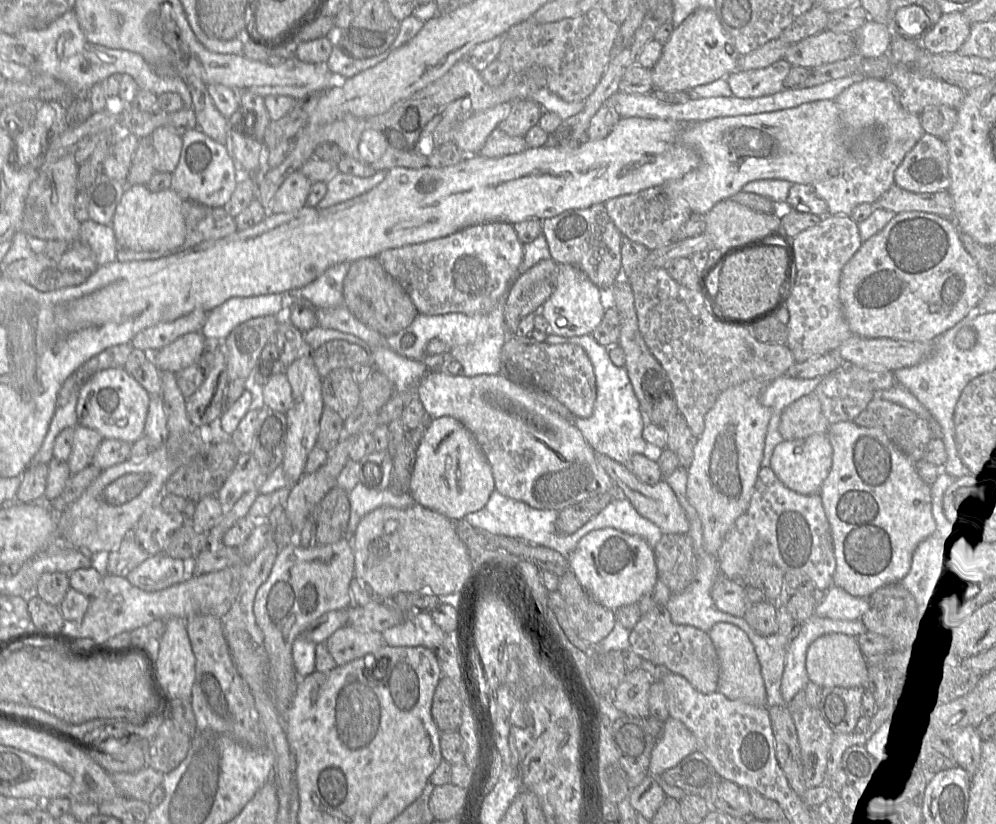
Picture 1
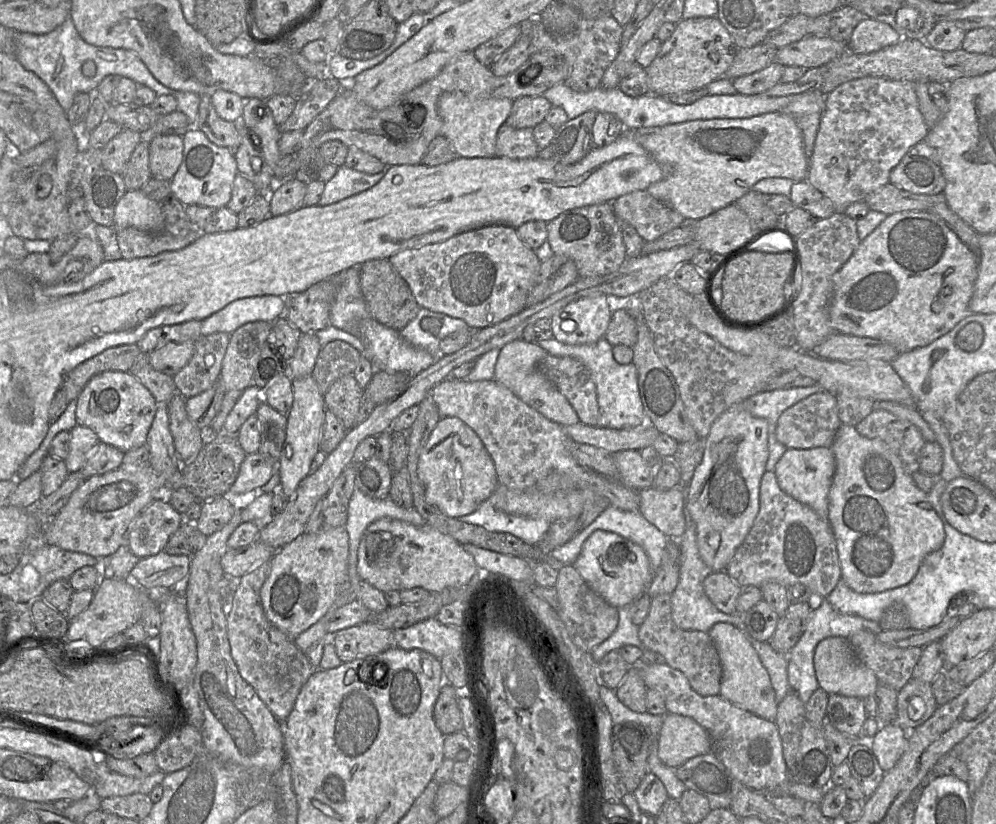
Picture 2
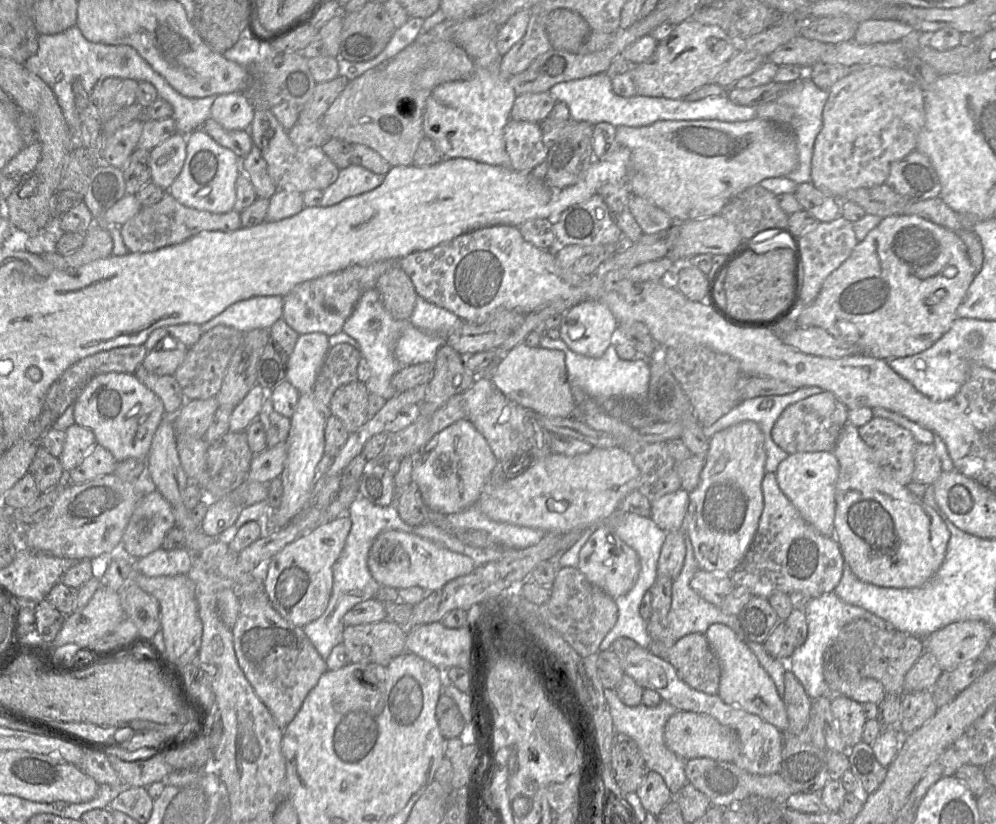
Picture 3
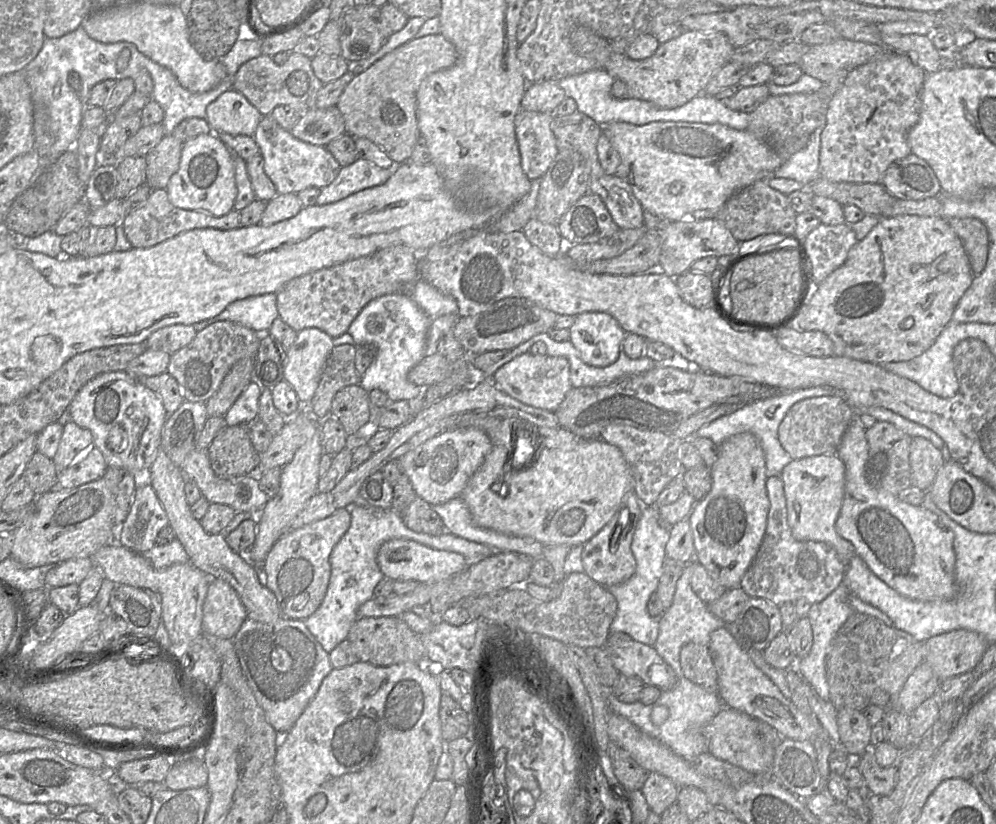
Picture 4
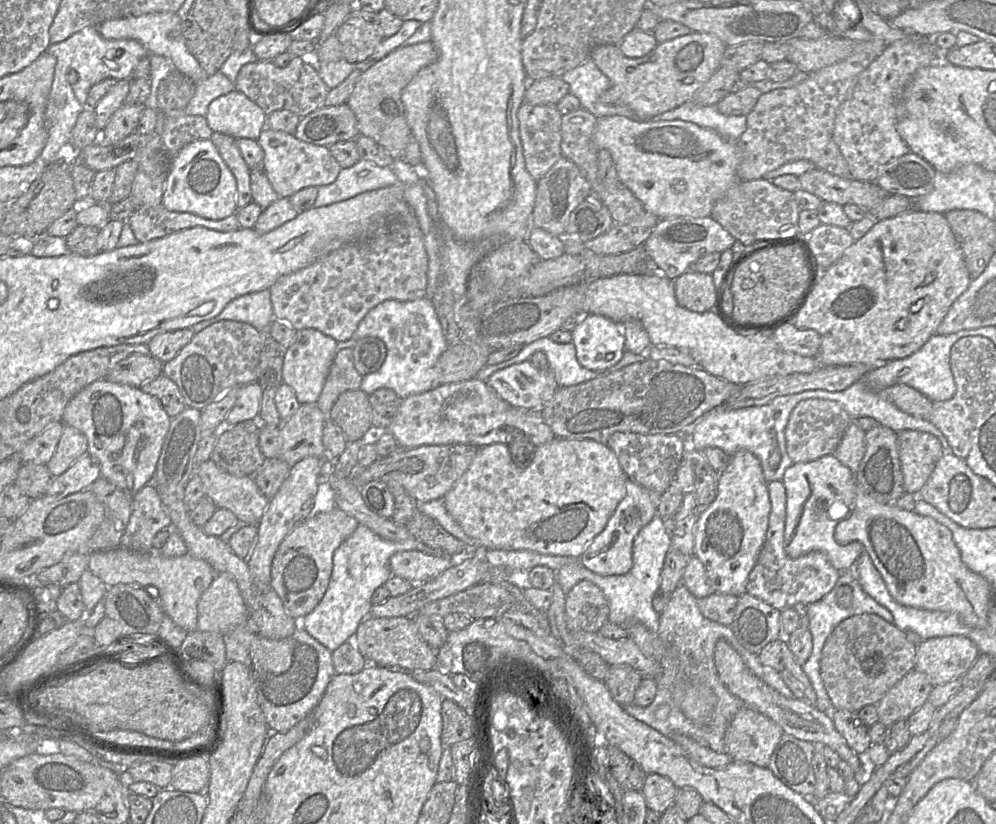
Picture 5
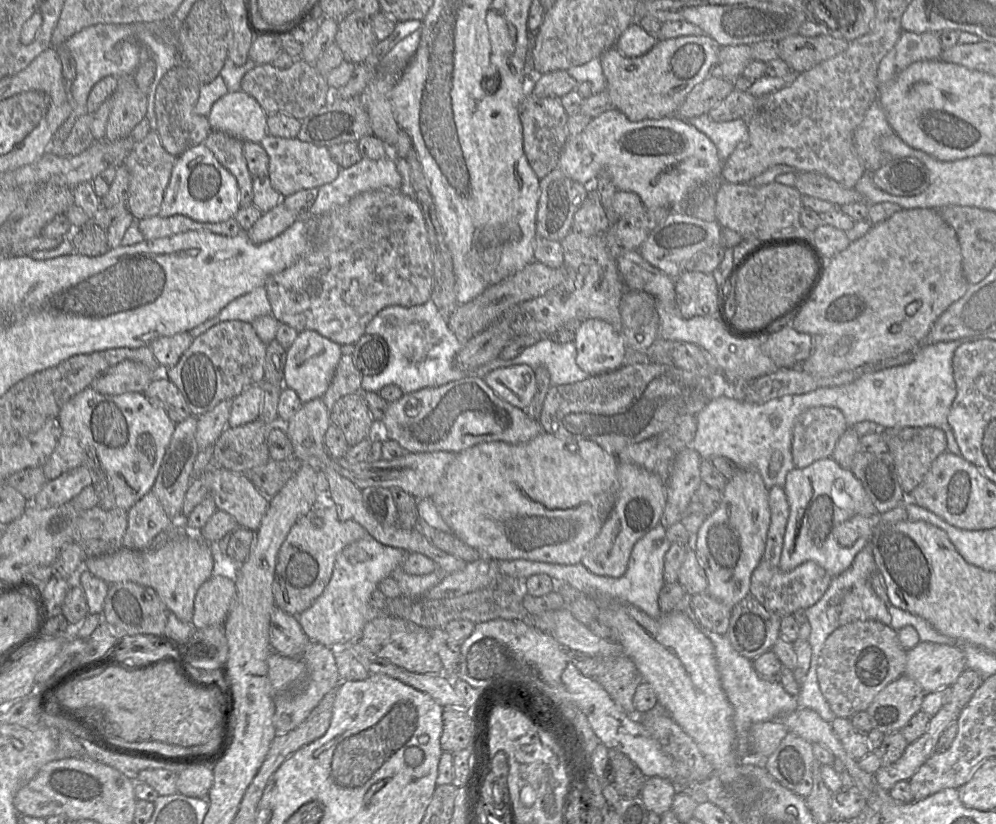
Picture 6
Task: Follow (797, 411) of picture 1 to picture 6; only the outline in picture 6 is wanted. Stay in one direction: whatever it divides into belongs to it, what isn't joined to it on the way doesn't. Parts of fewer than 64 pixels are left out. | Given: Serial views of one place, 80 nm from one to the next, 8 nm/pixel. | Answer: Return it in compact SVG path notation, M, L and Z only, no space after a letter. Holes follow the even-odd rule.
M813 407L795 421L792 457L797 468L829 458L840 437L849 428L843 413L835 407Z

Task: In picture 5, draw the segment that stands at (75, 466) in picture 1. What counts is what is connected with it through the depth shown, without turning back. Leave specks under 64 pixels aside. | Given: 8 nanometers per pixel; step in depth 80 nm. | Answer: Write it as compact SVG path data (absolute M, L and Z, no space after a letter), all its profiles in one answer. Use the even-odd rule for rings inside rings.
M64 425L57 449L47 467L53 477L57 477L87 453L88 440L85 434L72 426Z

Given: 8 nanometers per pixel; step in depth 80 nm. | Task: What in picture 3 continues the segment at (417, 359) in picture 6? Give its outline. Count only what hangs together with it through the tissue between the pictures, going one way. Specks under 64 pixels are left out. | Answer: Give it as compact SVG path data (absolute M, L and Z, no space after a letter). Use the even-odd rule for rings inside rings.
M376 289L367 290L357 302L352 314L343 325L342 331L354 338L360 346L362 357L365 357L370 367L370 377L365 382L369 393L374 393L389 400L398 392L392 387L392 377L402 368L395 357L396 343L402 331L409 326L409 320L397 320L385 309L379 292Z

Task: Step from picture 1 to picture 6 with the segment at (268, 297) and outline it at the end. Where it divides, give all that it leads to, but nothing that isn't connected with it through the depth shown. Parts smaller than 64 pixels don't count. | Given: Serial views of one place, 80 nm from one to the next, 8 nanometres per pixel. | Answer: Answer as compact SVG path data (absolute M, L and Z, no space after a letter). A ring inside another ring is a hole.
M261 286L236 298L216 316L193 328L189 333L195 338L225 321L239 320L252 323L256 318L269 314L272 315L272 307L268 301L266 287Z

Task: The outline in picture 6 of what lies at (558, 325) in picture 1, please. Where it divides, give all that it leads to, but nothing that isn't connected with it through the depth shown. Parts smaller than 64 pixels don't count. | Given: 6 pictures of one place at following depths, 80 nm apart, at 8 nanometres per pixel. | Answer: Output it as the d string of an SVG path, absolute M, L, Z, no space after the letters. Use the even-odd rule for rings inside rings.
M583 320L573 342L577 365L591 376L617 370L625 363L626 341L604 320Z

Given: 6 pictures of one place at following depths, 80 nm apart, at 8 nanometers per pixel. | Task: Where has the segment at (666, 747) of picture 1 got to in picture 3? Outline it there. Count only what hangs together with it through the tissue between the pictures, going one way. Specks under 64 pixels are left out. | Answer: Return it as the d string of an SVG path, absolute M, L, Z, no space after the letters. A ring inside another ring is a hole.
M677 711L668 719L663 739L667 749L684 761L710 758L732 763L741 750L740 738L734 729L722 725L709 715L688 711Z

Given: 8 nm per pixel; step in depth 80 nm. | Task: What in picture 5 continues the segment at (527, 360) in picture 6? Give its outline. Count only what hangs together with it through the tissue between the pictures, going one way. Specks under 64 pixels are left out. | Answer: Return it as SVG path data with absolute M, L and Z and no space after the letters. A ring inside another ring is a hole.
M543 337L524 346L519 354L512 359L495 365L486 364L478 372L477 378L486 382L487 379L496 371L526 360L530 360L530 357L537 351L541 351L546 354L549 368L552 370L560 387L577 385L596 377L618 371L625 366L641 362L648 358L644 354L636 355L626 350L622 359L614 366L606 370L594 371L583 367L579 363L576 348L572 342L556 343L549 337Z

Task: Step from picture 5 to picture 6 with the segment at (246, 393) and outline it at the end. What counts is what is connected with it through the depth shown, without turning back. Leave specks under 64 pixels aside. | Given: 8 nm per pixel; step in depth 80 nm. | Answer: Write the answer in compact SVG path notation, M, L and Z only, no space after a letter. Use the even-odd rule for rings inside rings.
M262 385L247 387L232 400L227 427L237 427L252 422L260 417L262 405Z

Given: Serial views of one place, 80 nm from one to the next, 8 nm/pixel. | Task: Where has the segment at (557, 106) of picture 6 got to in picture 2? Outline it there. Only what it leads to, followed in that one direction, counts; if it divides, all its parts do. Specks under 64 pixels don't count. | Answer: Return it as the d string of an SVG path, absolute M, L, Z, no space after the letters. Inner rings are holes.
M505 123L499 128L496 139L496 156L528 159L537 157L539 151L532 128L515 129Z

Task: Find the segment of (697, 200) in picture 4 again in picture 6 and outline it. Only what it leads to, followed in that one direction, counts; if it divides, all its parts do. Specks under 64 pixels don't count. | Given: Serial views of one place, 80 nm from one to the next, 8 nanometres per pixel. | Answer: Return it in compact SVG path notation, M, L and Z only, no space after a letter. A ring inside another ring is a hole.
M611 108L592 118L576 137L567 140L561 151L557 168L570 179L591 186L601 170L608 172L618 190L637 194L645 207L667 207L671 212L684 209L684 201L691 189L709 179L722 178L723 161L716 146L696 127L676 116L661 119L630 121L621 111Z

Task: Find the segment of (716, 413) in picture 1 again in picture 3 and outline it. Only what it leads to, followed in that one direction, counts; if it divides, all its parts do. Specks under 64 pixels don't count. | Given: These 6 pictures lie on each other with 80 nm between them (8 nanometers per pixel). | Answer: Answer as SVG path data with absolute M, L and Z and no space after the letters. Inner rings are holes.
M753 421L715 433L705 457L700 483L689 494L687 534L699 568L730 576L749 549L764 508L762 481L767 453L764 434Z

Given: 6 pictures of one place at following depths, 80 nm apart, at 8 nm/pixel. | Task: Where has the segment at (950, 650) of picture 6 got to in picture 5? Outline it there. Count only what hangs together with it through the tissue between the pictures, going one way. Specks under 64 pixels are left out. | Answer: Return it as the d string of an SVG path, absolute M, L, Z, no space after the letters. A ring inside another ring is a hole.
M961 635L930 638L917 645L915 669L925 673L933 686L961 678L980 655L978 646Z

